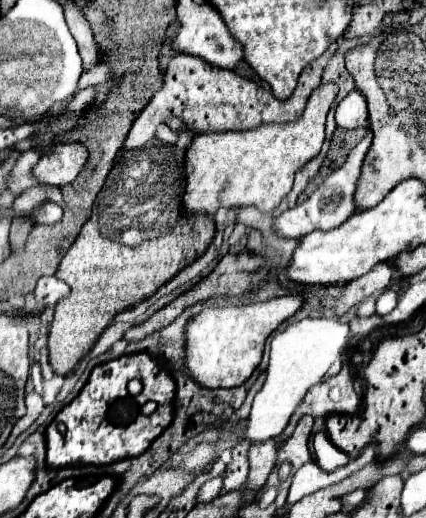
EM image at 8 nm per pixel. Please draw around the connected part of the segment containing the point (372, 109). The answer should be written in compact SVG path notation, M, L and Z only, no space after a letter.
M372 38L370 42L352 48L346 56L346 68L352 74L356 88L364 94L368 102L370 120L380 120L380 108L384 108L384 112L392 112L392 108L388 108L386 94L378 86L374 74L374 60L376 60L378 46L380 46L378 38Z

